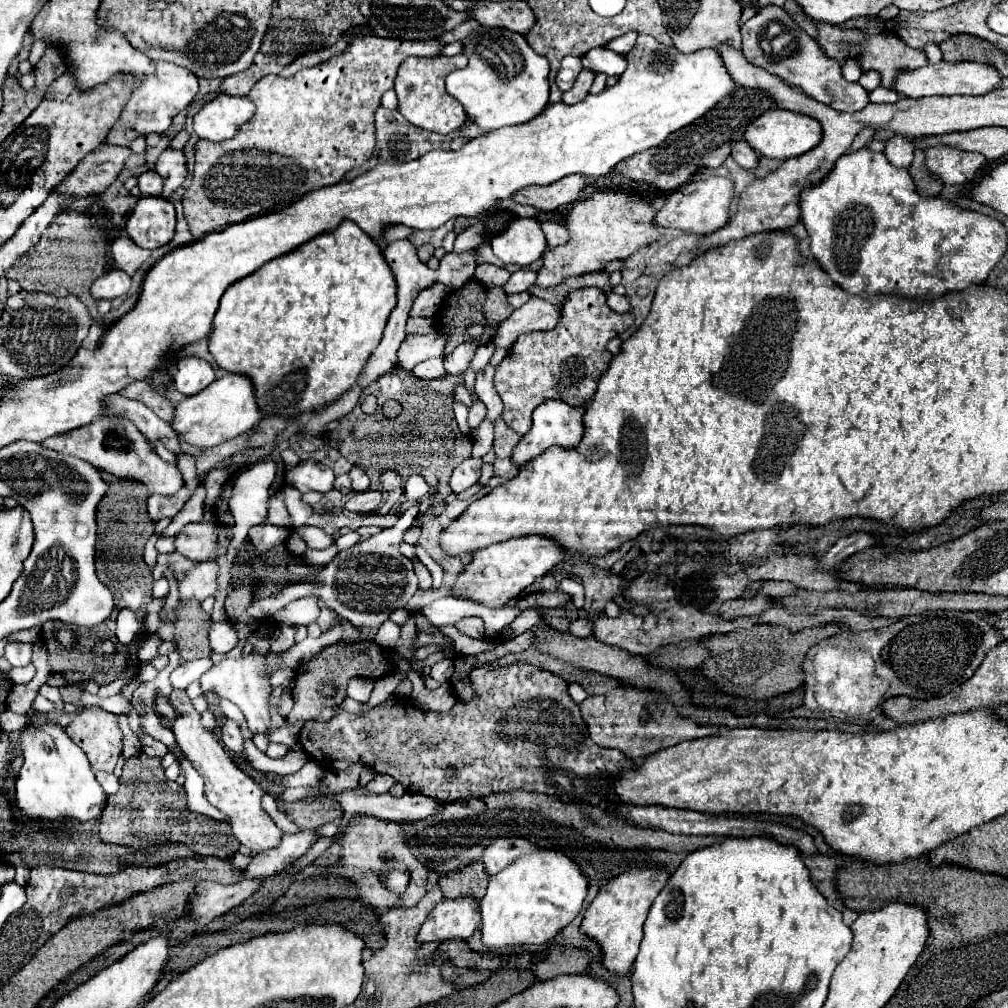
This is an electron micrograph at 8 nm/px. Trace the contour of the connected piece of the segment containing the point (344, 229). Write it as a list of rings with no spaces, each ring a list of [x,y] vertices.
[[[343,220],[335,232],[321,234],[321,236],[309,240],[307,244],[299,246],[297,250],[267,262],[263,268],[245,276],[241,282],[231,284],[225,290],[221,304],[219,304],[219,310],[215,314],[215,320],[213,320],[213,332],[209,336],[209,352],[215,358],[219,368],[233,372],[233,374],[243,374],[253,382],[255,400],[257,400],[257,406],[259,406],[263,418],[267,418],[267,416],[283,416],[283,418],[301,416],[305,412],[313,412],[317,408],[323,408],[323,406],[335,402],[341,394],[345,394],[351,386],[357,384],[371,352],[377,348],[377,344],[383,336],[383,328],[387,324],[389,312],[393,310],[393,304],[397,304],[397,284],[393,280],[393,272],[389,272],[389,264],[385,264],[381,248],[357,224]]]

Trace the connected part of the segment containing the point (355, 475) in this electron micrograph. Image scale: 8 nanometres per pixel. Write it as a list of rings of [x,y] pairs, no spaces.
[[[353,468],[351,472],[349,472],[349,476],[351,476],[351,480],[353,480],[353,490],[355,492],[365,492],[367,488],[369,488],[369,476],[361,470],[361,468]]]

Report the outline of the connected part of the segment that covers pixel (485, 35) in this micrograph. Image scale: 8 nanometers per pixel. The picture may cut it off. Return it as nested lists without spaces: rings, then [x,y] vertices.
[[[479,26],[463,38],[463,54],[469,60],[467,66],[451,72],[445,78],[445,86],[479,128],[489,132],[501,126],[523,124],[545,110],[549,102],[549,62],[529,48],[523,34],[507,28]]]

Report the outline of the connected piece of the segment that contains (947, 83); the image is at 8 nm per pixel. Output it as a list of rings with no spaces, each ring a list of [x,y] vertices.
[[[939,62],[939,64],[927,64],[923,68],[911,70],[911,72],[901,72],[895,82],[893,90],[907,96],[907,98],[927,98],[927,96],[977,96],[985,94],[1001,82],[1001,76],[997,76],[995,68],[989,68],[989,64],[977,64],[977,62],[961,62],[961,64],[949,64],[949,62]]]

